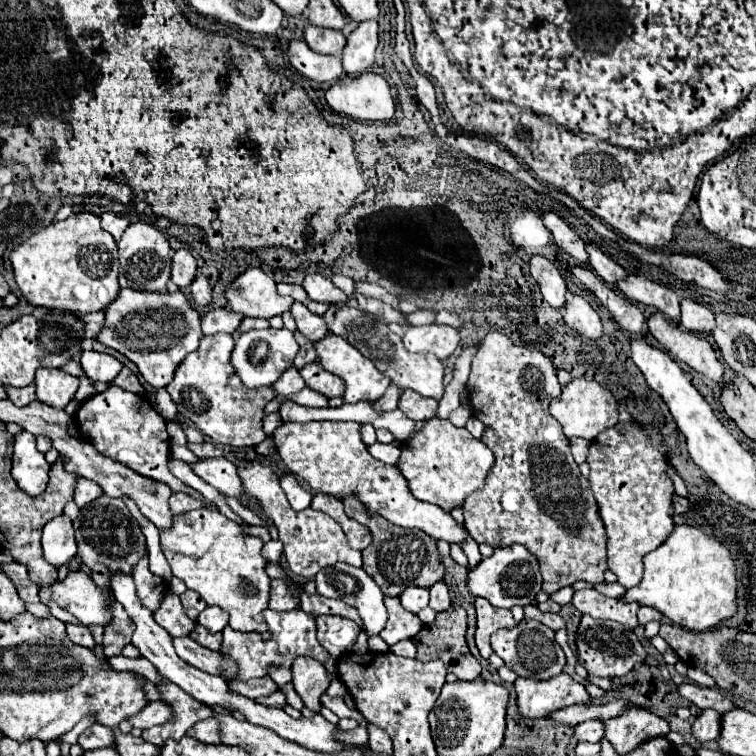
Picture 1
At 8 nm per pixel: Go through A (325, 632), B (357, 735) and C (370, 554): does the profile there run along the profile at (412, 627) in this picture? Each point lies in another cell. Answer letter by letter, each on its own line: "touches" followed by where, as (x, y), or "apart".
A: apart
B: apart
C: touches (391, 596)

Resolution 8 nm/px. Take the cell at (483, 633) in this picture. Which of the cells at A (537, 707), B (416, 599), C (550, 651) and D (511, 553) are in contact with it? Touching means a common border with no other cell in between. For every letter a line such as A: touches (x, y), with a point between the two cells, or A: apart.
A: apart
B: apart
C: touches (494, 632)
D: touches (492, 604)

